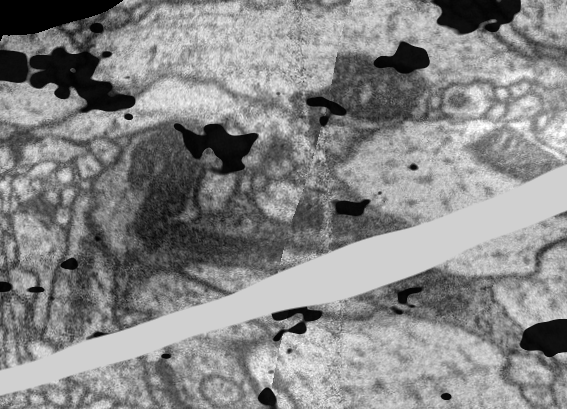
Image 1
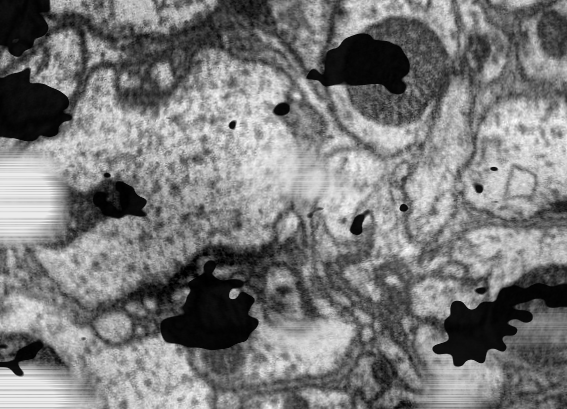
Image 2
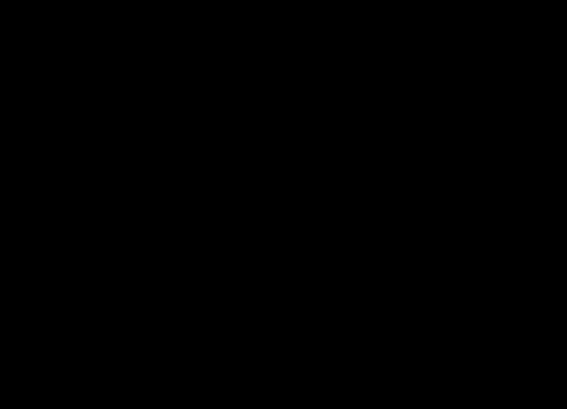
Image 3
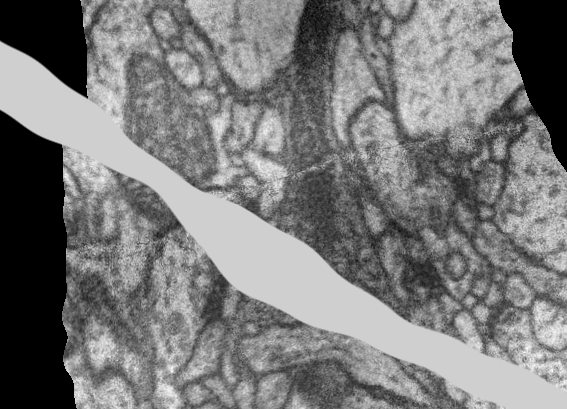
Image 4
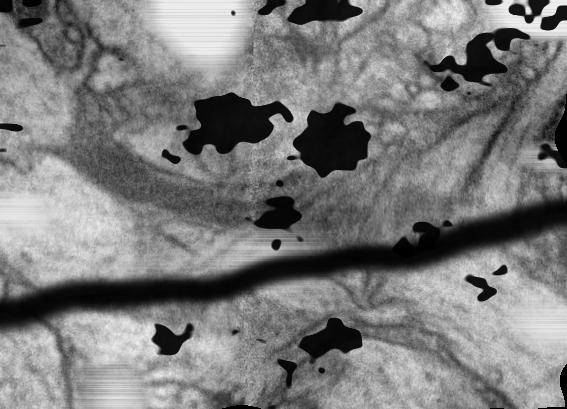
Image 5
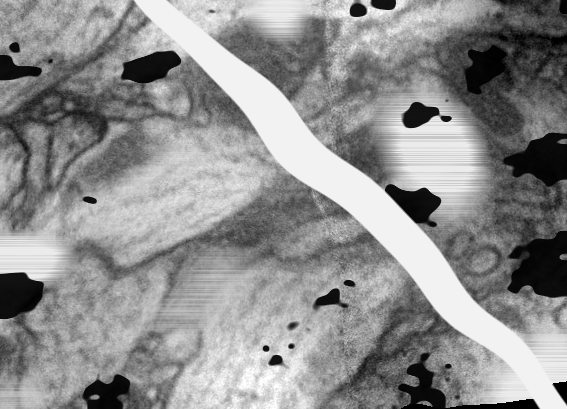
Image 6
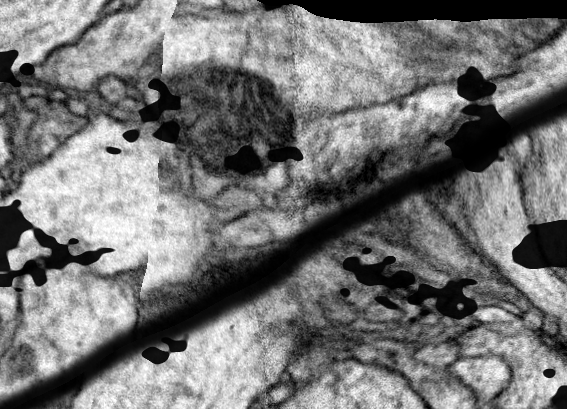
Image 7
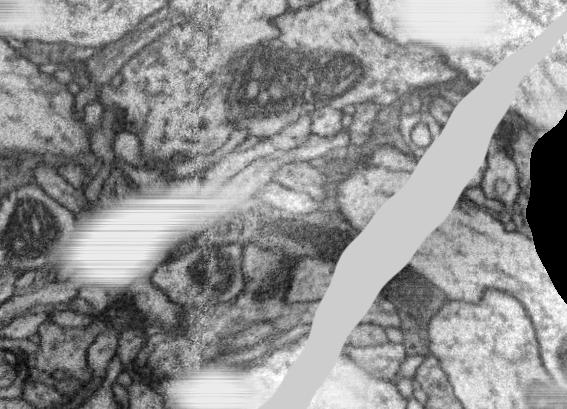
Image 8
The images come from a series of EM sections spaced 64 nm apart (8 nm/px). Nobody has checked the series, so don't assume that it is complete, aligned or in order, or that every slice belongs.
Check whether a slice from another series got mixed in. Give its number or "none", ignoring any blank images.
2

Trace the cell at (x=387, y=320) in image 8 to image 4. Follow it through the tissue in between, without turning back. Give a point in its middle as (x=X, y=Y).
(x=354, y=82)

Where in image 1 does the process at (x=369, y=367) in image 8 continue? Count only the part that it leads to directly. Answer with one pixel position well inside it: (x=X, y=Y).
(x=526, y=371)

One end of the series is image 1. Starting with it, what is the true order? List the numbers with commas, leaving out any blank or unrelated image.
1, 6, 7, 4, 5, 8

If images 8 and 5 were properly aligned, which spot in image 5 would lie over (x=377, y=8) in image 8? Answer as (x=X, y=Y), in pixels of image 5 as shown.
(x=51, y=349)

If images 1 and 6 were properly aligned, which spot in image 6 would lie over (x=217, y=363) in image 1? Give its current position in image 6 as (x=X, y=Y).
(x=477, y=234)

